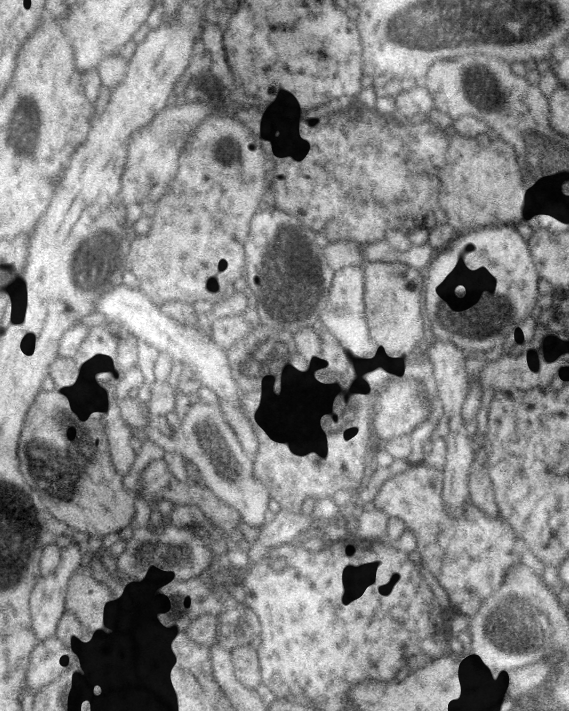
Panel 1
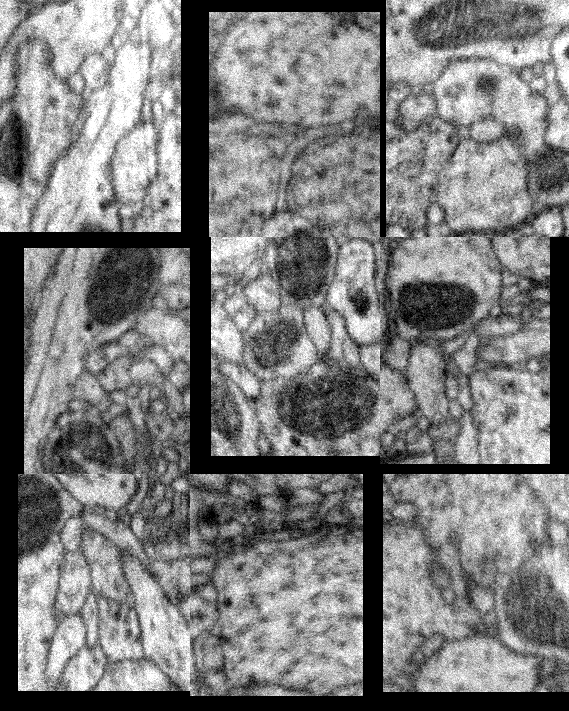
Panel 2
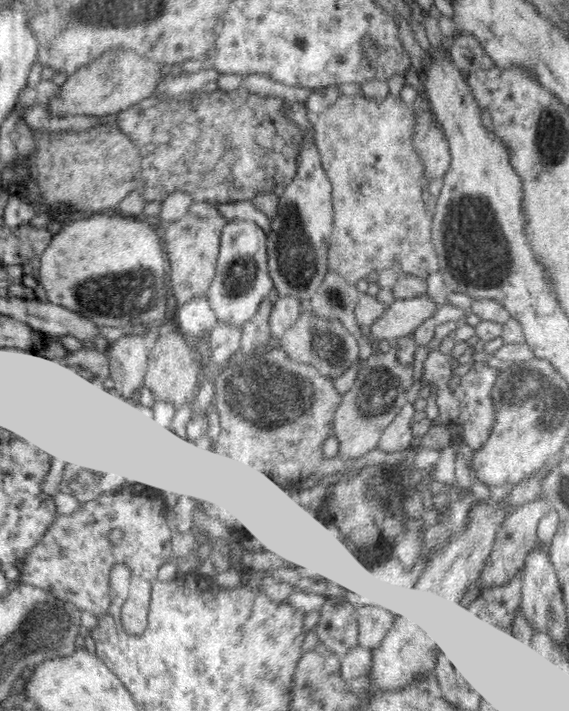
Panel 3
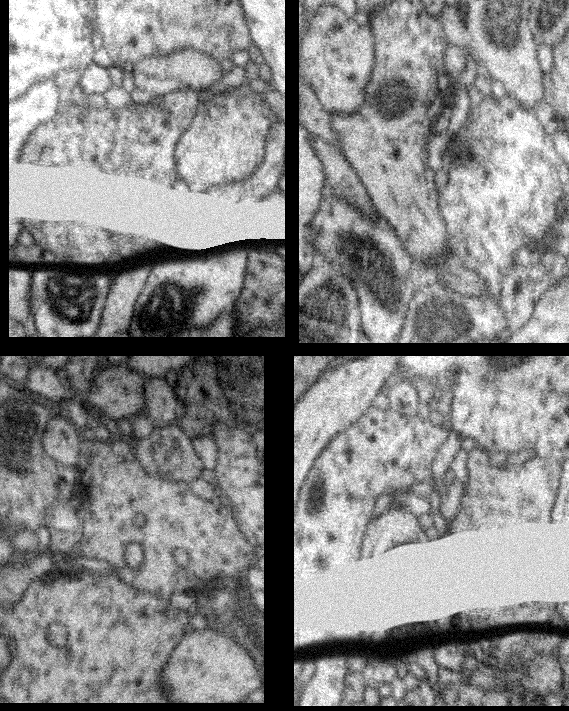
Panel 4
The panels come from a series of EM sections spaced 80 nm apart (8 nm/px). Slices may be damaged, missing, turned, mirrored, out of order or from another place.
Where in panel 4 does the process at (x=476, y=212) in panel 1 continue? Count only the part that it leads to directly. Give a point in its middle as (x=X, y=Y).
(x=229, y=137)

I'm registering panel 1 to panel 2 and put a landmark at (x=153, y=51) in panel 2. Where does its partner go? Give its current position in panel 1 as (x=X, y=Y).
(x=176, y=54)

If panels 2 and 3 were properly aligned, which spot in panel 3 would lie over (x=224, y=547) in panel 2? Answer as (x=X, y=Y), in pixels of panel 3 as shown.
(x=300, y=579)

